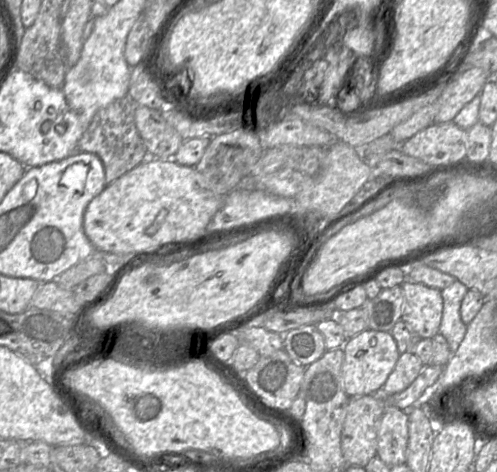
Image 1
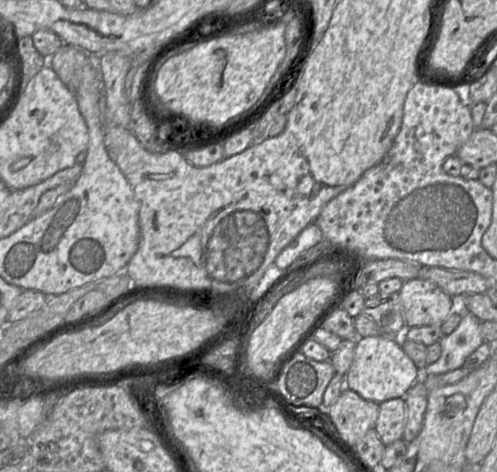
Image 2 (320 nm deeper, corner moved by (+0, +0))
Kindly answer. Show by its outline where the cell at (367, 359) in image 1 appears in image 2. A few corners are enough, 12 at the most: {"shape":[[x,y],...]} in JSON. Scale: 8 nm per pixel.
{"shape":[[401,337],[357,341],[345,388],[382,403],[421,373]]}

